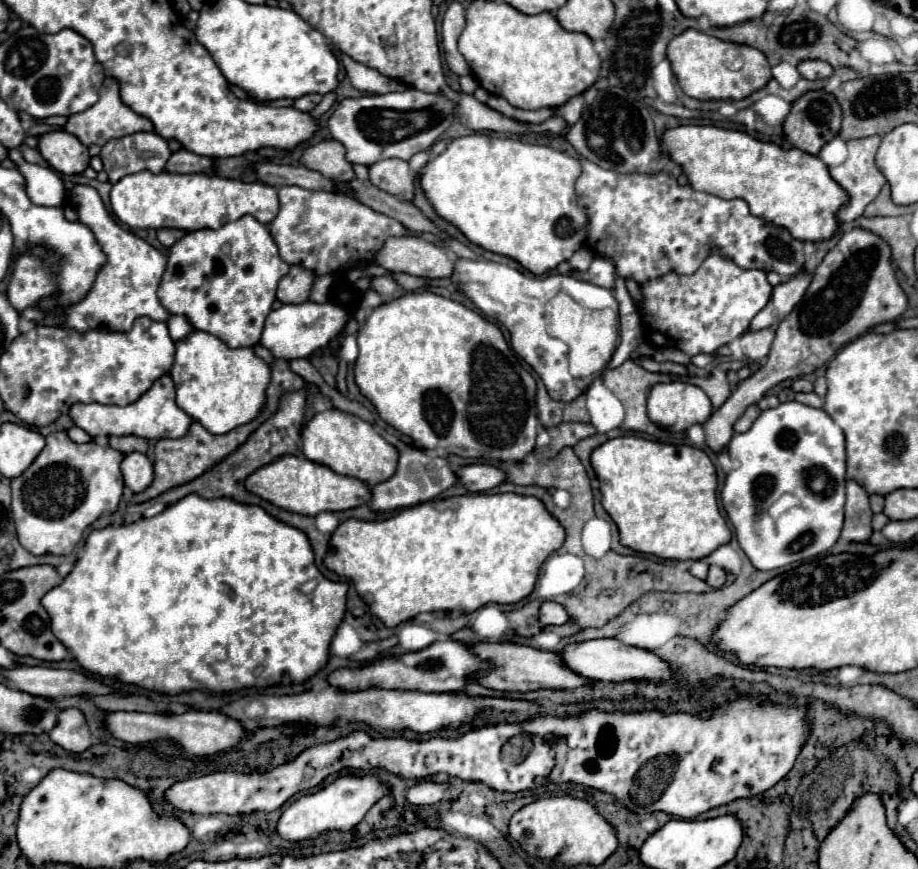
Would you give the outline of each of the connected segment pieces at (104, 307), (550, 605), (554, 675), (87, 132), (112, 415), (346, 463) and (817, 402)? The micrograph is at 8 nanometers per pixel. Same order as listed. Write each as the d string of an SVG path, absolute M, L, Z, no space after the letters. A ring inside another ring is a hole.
M76 185L70 193L70 203L76 203L78 209L78 221L88 225L92 233L96 235L96 241L100 243L102 251L106 253L108 261L100 269L90 293L78 303L66 309L66 327L76 329L78 333L86 333L90 329L102 327L108 331L128 331L138 317L150 317L152 321L168 321L170 313L162 307L156 291L160 287L164 269L166 269L166 257L150 247L144 239L136 237L122 225L118 225L106 211L98 191L88 185Z
M544 601L540 607L540 623L542 625L564 625L568 623L568 611L554 601Z
M480 643L474 645L472 651L480 655L482 659L490 659L494 665L492 673L486 673L480 677L480 685L500 691L514 691L514 693L530 693L538 689L578 689L582 685L594 685L592 679L578 675L576 671L568 669L568 665L562 661L560 653L540 651L534 647L518 645L518 643Z
M104 79L102 89L100 89L100 99L96 105L92 105L90 109L70 115L68 123L64 125L64 129L72 135L76 135L84 145L104 145L110 139L120 139L138 131L152 131L152 123L146 117L140 117L138 113L134 113L130 107L126 107L120 101L118 95L118 81L116 79Z
M170 375L160 377L138 401L118 407L118 405L102 405L102 403L76 403L70 407L70 417L74 423L90 433L92 437L98 435L136 435L142 439L164 439L164 437L184 437L188 433L188 425L192 425L192 419L176 405L176 389Z
M330 409L316 413L302 431L302 455L314 463L330 467L338 475L360 479L368 485L388 481L396 473L398 451L374 427L356 415Z
M812 391L812 393L796 393L796 401L798 403L804 403L804 405L810 405L810 407L822 407L824 405L824 401Z

